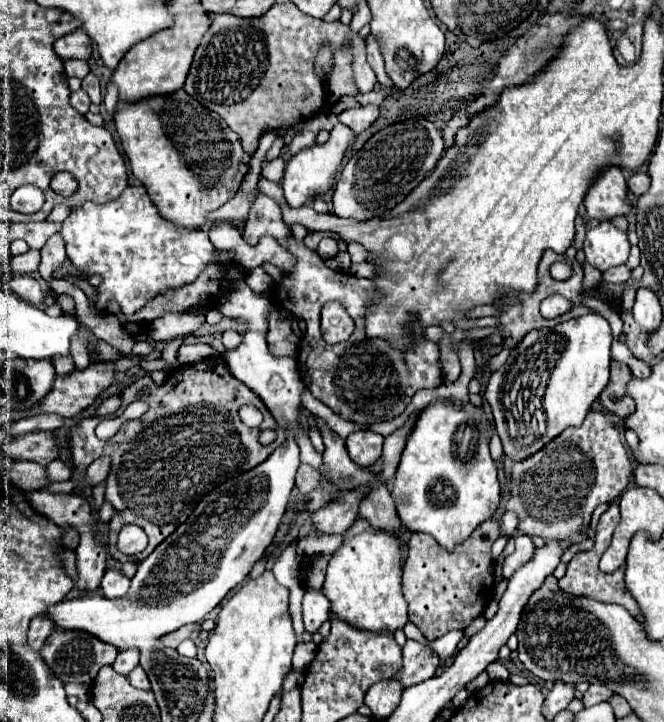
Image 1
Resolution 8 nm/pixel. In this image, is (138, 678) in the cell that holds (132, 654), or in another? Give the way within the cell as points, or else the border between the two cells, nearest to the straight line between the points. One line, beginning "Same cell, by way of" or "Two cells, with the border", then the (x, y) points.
Two cells, with the border (128, 677), (128, 674), (130, 674), (130, 672), (132, 672), (132, 670), (134, 670), (134, 668), (136, 668), (136, 666), (139, 665)

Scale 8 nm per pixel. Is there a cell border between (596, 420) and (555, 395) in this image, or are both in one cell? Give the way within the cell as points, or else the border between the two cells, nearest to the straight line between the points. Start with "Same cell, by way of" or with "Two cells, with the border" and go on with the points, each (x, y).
Two cells, with the border (540, 450), (554, 440), (555, 437), (560, 436), (564, 430), (582, 425), (588, 412), (595, 407)

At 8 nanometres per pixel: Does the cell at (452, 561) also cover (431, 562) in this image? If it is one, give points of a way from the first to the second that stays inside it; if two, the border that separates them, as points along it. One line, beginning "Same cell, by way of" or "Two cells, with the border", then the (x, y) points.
Same cell, by way of (441, 560)

